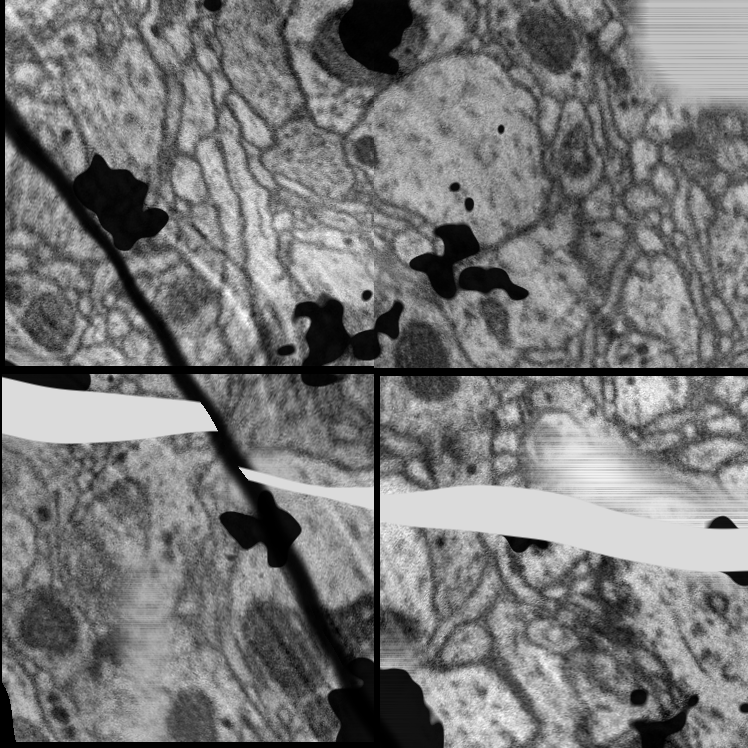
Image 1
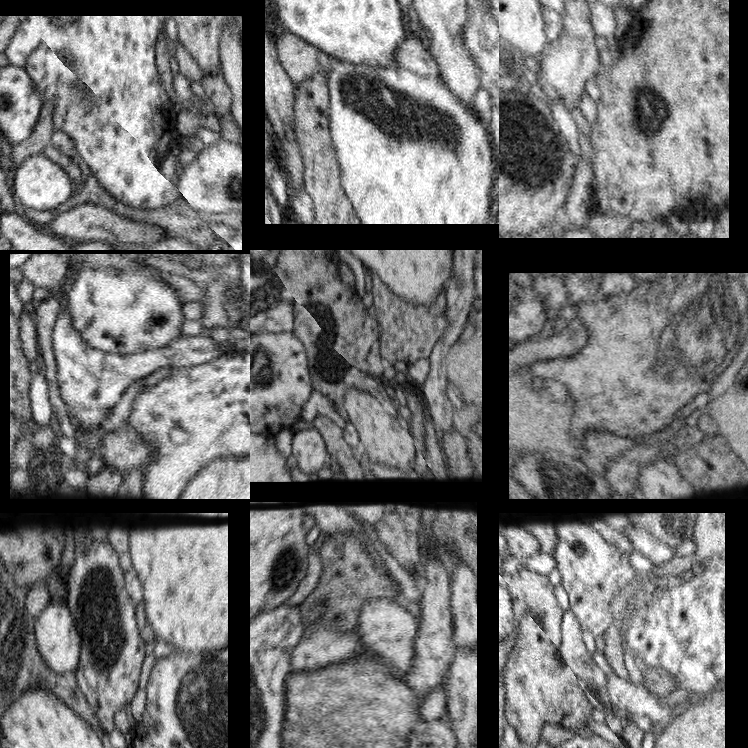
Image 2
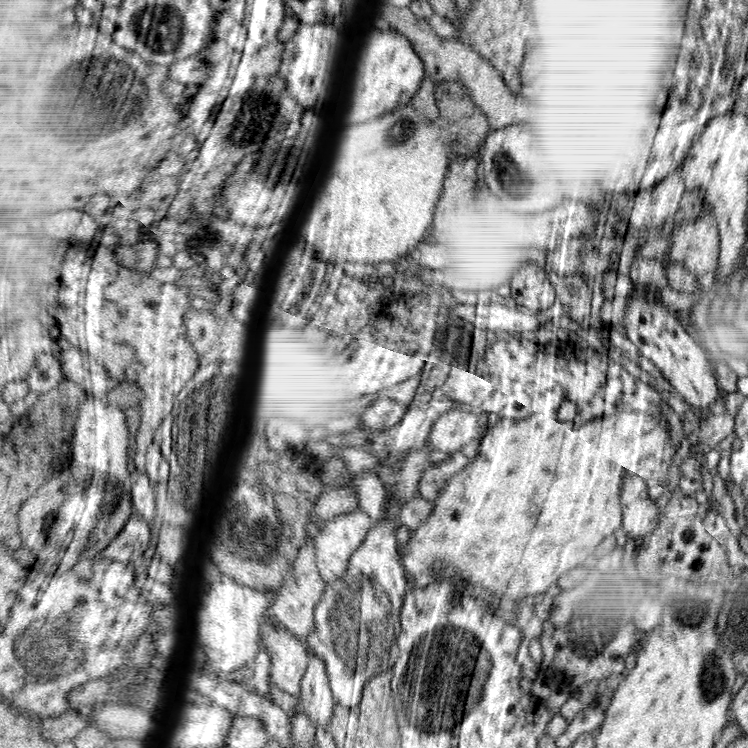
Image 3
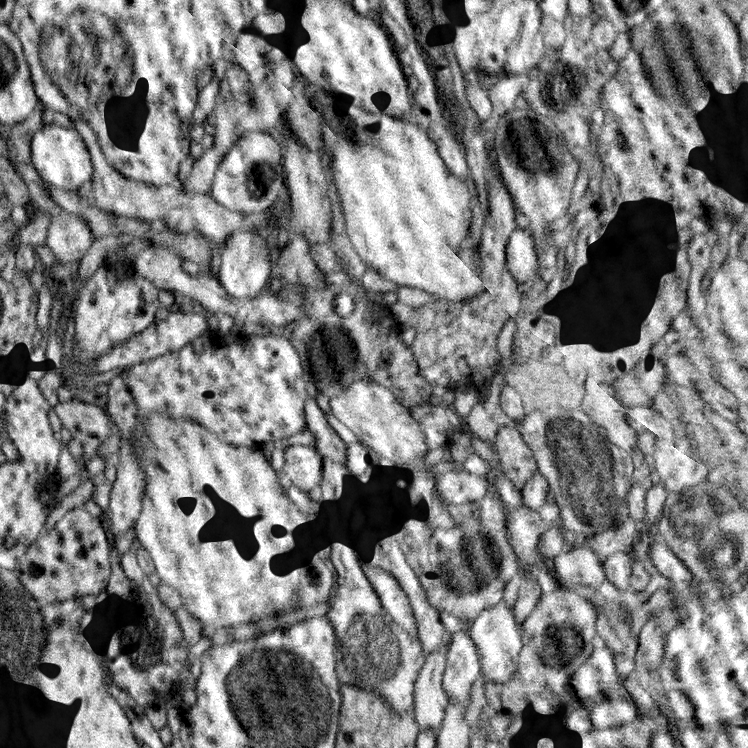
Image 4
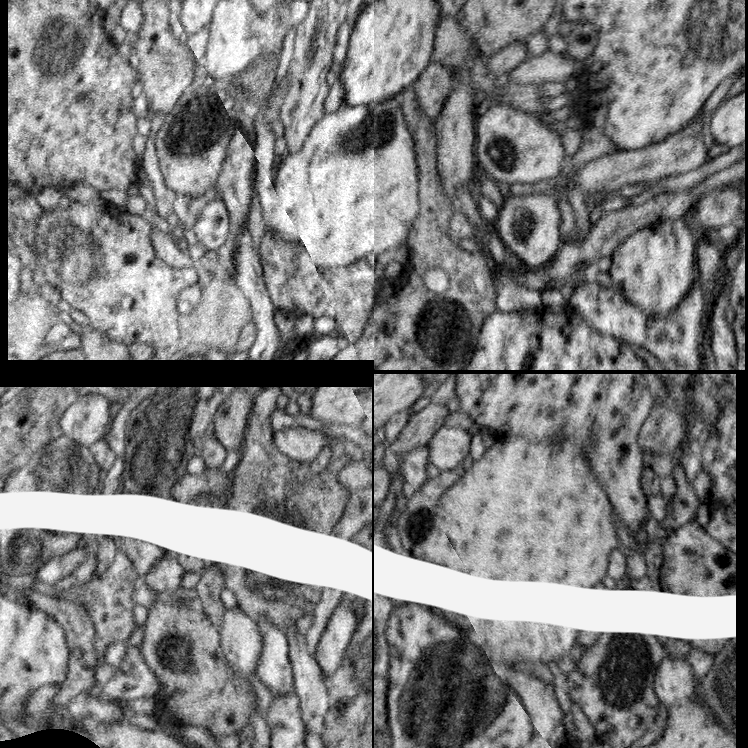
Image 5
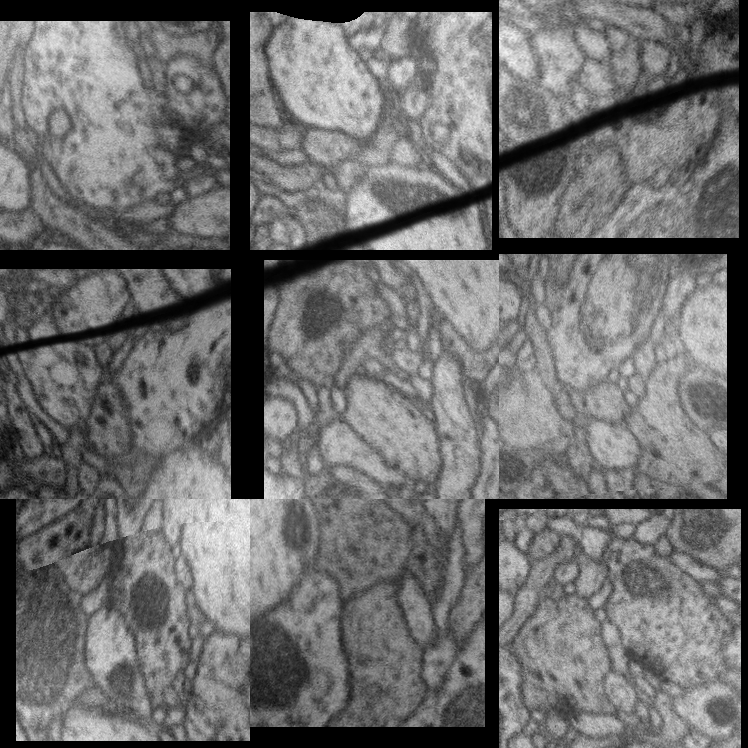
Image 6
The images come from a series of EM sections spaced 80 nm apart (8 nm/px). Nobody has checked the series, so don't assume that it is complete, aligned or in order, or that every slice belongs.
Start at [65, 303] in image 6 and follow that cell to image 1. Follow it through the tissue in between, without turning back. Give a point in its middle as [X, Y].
[649, 385]

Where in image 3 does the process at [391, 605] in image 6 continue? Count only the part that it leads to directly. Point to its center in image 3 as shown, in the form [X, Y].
[369, 746]

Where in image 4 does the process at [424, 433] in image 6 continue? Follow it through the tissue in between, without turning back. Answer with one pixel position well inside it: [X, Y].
[371, 411]

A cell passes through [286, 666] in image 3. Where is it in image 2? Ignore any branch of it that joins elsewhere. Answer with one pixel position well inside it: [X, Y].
[471, 621]

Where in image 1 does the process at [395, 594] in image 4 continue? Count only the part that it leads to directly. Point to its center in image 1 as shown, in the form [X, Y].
[257, 133]

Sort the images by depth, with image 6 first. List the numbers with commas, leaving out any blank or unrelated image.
6, 1, 2, 5, 4, 3

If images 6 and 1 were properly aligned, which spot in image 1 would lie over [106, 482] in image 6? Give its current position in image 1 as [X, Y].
[585, 197]

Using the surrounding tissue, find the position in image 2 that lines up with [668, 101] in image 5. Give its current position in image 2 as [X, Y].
[118, 169]

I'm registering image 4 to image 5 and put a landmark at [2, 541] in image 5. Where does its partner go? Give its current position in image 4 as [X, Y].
[745, 546]

